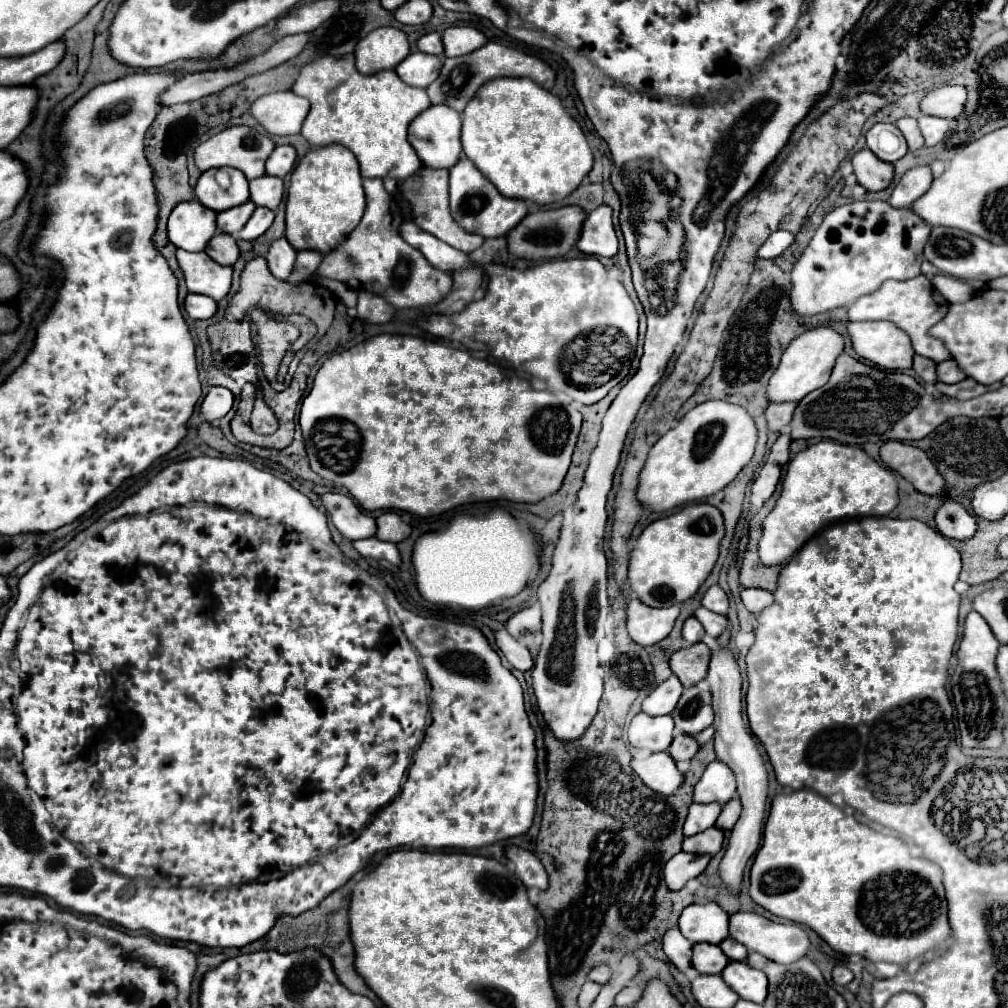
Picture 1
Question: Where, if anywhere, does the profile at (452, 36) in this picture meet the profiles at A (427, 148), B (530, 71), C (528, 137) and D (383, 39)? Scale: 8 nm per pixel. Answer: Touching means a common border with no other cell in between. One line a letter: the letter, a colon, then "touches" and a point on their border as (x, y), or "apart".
A: apart
B: touches (469, 52)
C: apart
D: apart

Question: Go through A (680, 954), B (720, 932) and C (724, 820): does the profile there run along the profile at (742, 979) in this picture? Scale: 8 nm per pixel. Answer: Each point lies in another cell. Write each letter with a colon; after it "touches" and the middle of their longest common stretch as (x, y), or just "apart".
A: apart
B: apart
C: apart

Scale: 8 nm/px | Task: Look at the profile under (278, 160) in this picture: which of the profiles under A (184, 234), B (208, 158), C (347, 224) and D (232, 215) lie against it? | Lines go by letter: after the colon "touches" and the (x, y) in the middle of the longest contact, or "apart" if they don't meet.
A: apart
B: touches (266, 160)
C: touches (293, 166)
D: apart

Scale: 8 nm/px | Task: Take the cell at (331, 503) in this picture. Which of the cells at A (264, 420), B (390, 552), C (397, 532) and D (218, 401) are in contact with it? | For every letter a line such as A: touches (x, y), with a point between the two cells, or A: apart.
A: apart
B: touches (363, 538)
C: touches (376, 527)
D: apart

